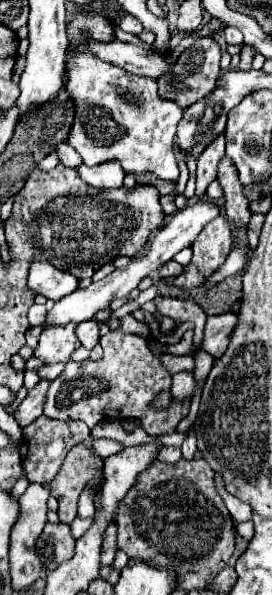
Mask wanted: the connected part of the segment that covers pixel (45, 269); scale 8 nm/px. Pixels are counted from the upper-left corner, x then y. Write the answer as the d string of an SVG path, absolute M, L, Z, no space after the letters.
M34 260L30 262L28 270L28 288L34 294L42 294L56 302L60 300L60 296L74 292L78 288L78 280L72 274L58 270L48 262Z

